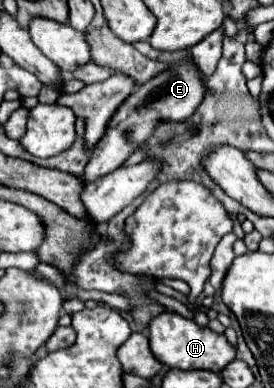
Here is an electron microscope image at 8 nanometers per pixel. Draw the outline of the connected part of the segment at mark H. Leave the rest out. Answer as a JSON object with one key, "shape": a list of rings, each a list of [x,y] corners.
{"shape":[[[162,312],[148,324],[150,350],[162,364],[180,370],[212,370],[220,372],[228,362],[234,360],[236,350],[230,346],[224,334],[216,334],[210,328],[198,326],[194,320],[188,320],[176,312]]]}

